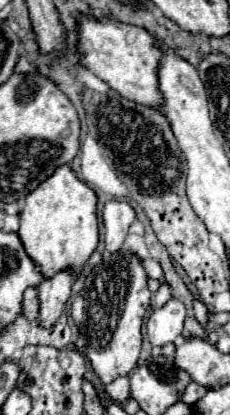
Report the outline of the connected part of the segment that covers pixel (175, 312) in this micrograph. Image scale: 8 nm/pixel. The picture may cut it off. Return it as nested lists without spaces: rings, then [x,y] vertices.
[[[171,297],[161,309],[155,309],[147,319],[147,337],[153,347],[173,343],[183,331],[185,305]]]

